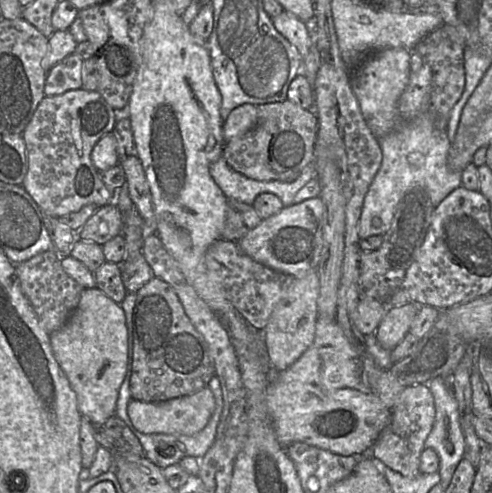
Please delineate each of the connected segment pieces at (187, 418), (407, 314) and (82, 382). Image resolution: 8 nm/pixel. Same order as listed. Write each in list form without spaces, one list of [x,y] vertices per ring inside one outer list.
[[[205,386],[192,394],[163,402],[143,402],[131,399],[127,405],[127,414],[132,425],[144,434],[193,435],[206,426],[214,409],[214,395],[209,386]]]
[[[409,302],[403,306],[388,306],[375,336],[379,344],[387,349],[393,349],[408,333],[420,306]]]
[[[97,287],[84,289],[79,303],[67,322],[50,334],[53,355],[66,375],[77,397],[77,408],[94,426],[103,426],[115,414],[119,389],[127,370],[127,327],[125,313],[120,304],[114,302]]]

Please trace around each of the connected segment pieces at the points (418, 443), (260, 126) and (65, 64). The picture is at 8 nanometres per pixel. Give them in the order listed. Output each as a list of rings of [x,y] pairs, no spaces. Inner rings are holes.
[[[424,384],[405,387],[396,400],[390,423],[381,431],[372,446],[372,457],[406,477],[420,473],[420,456],[424,442],[435,419],[435,405],[431,391]]]
[[[286,99],[257,107],[257,121],[247,133],[225,142],[222,156],[228,165],[257,181],[293,182],[303,169],[312,166],[318,121],[314,110],[305,110]]]
[[[73,53],[51,67],[46,75],[44,95],[61,95],[67,91],[82,88],[83,61]]]

